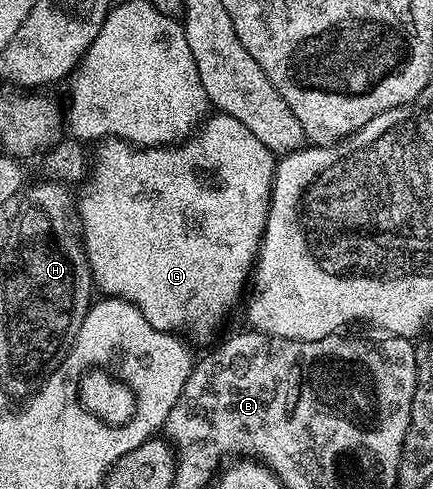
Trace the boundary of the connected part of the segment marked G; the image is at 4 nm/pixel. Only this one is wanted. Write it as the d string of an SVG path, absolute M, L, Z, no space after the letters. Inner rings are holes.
M213 114L208 117L198 127L197 131L189 137L188 140L184 141L180 146L162 146L159 148L143 148L140 146L134 146L129 143L128 140L118 140L116 138L105 138L96 145L97 148L97 157L95 155L91 160L91 171L88 173L87 179L84 181L81 196L79 192L79 199L75 204L75 216L79 221L79 231L81 233L81 239L85 246L85 253L89 259L89 269L93 272L93 283L95 285L96 291L98 293L104 294L109 298L120 298L122 300L129 300L132 302L139 311L143 314L146 324L150 324L152 328L158 329L160 333L163 334L177 334L182 330L180 328L186 328L189 332L209 332L233 307L240 305L243 300L243 293L246 291L247 285L251 280L251 273L253 270L253 265L257 258L257 249L261 246L261 239L265 233L265 216L269 212L269 199L271 198L271 190L273 189L273 169L275 167L275 156L274 153L270 152L267 146L259 142L259 139L255 138L255 134L243 126L243 124L237 121L231 116L224 114Z

